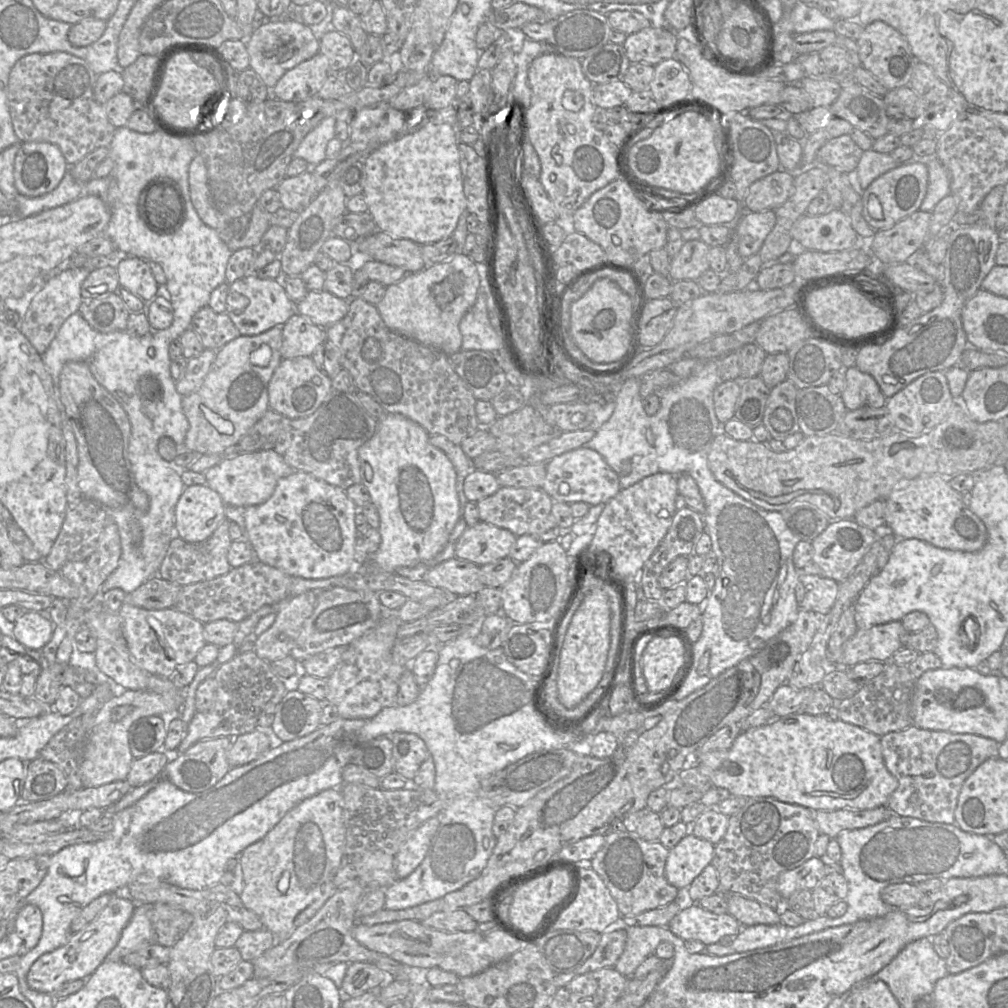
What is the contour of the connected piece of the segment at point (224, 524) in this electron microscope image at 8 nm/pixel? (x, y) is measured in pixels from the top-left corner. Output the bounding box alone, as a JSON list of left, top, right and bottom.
[158,519,232,586]

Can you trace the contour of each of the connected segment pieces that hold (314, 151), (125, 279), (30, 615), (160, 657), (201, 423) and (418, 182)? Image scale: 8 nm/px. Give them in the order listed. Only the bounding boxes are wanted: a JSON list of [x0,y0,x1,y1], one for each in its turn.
[[293,111,354,167],[116,256,159,300],[14,611,54,650],[118,602,206,678],[182,325,283,454],[362,123,466,245]]

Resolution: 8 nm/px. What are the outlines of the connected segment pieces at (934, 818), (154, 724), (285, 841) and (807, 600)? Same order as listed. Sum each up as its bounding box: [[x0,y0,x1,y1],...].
[[881,725,1000,824],[129,717,167,759],[240,788,345,943],[795,573,839,615]]

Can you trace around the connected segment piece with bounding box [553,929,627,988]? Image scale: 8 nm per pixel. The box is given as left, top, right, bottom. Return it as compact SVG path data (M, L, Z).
M626 929L603 932L595 952L586 962L573 972L556 974L553 979L554 984L560 988L577 976L587 972L593 972L605 967L614 967L625 949L626 940Z

